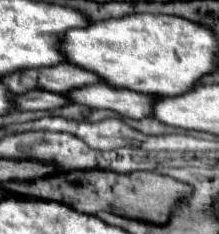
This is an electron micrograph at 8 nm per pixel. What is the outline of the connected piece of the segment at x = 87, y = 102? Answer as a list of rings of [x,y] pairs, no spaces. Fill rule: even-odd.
[[[100,83],[70,89],[68,93],[64,93],[64,97],[76,105],[84,105],[90,109],[108,109],[130,119],[148,117],[148,101],[152,101],[152,97],[140,97],[140,93],[108,89],[108,85]]]

